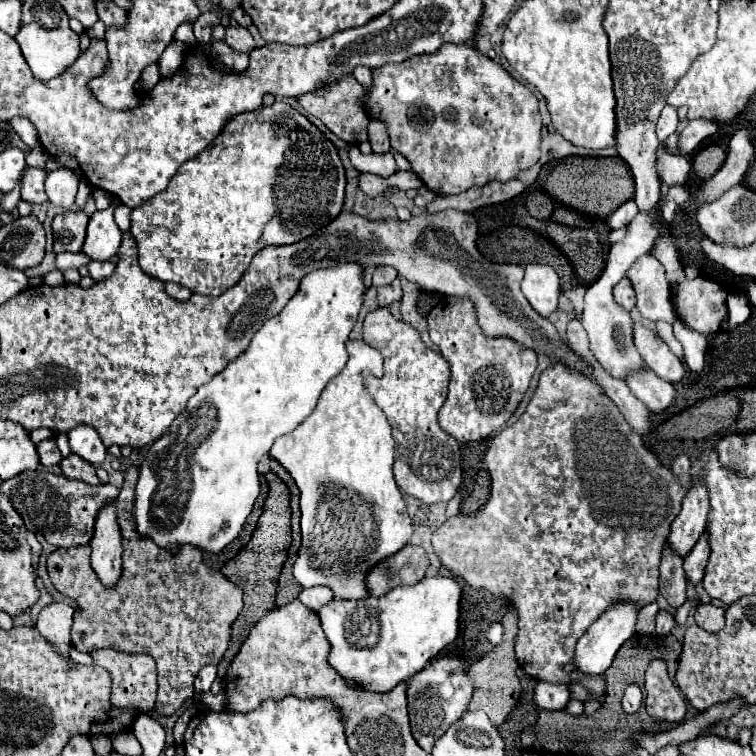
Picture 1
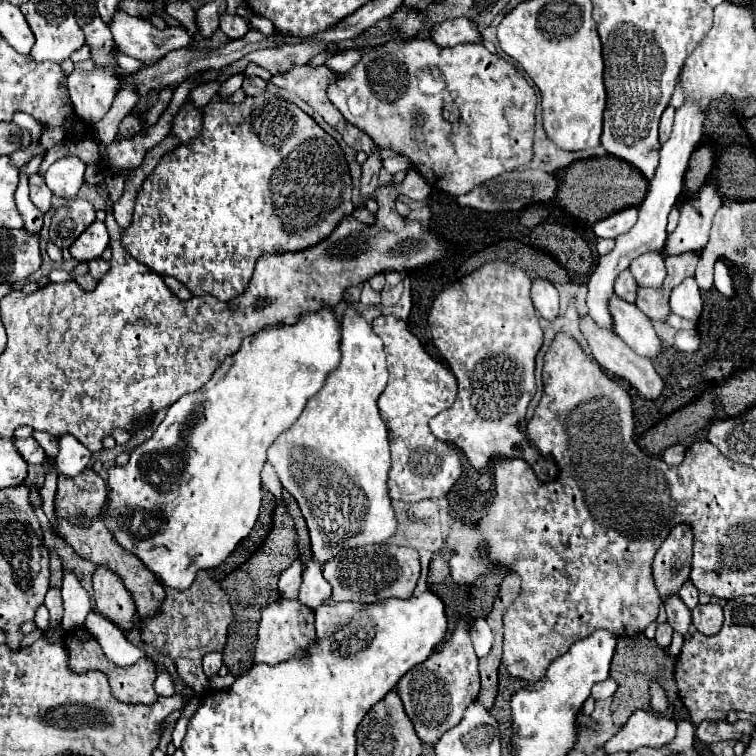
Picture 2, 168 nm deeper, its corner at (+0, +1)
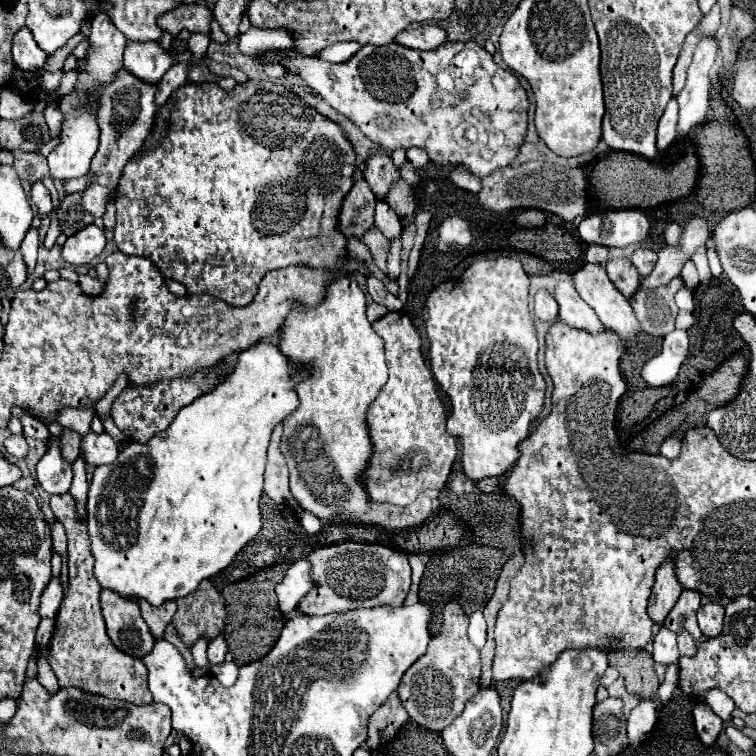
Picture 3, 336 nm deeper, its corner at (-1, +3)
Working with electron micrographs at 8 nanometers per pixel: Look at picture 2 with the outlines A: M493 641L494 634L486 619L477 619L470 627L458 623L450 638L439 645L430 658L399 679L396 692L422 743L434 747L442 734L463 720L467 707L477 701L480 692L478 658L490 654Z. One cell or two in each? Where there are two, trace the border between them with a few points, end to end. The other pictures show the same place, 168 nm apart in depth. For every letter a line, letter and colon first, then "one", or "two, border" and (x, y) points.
A: two, border (470, 627), (469, 636), (474, 653), (478, 657)

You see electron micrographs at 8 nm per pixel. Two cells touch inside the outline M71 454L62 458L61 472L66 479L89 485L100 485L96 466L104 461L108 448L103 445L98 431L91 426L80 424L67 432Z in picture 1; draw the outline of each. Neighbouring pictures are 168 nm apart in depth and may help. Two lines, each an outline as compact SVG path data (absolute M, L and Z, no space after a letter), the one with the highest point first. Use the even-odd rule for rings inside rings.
M80 424L67 432L71 454L78 455L93 466L100 466L108 453L108 448L103 445L98 431L91 426Z
M70 454L62 458L60 462L61 472L66 479L72 479L87 483L89 485L100 485L99 478L96 475L96 466L80 459L78 455Z

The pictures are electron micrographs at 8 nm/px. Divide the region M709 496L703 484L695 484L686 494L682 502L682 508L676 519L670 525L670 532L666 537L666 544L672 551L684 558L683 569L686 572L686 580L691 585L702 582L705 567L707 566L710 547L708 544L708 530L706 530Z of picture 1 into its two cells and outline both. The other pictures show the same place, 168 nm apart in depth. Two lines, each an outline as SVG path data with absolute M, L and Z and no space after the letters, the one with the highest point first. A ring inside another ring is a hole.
M695 484L686 494L682 508L676 519L670 525L666 544L672 551L685 558L699 542L706 531L709 496L703 484Z
M706 530L699 538L699 542L695 544L695 547L684 558L683 569L686 572L686 580L691 585L696 586L702 582L708 555L710 555L708 539L708 530Z

